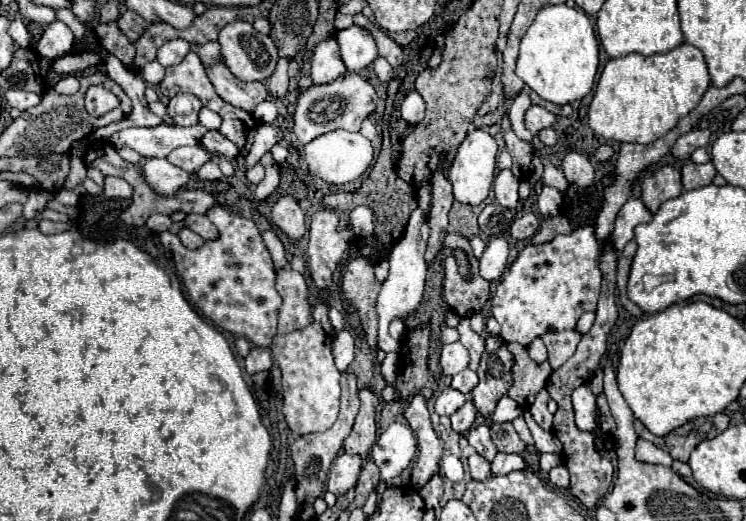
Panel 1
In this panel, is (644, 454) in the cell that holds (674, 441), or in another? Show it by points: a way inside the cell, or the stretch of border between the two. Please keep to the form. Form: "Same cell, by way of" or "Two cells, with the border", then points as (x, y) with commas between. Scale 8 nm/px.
Two cells, with the border (639, 437), (650, 440), (653, 444), (666, 450), (674, 459)

